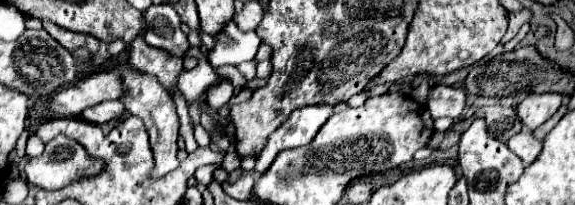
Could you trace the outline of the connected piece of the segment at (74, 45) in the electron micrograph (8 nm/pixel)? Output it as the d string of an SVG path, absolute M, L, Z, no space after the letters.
M43 20L43 28L45 28L63 48L67 48L69 52L73 52L73 50L77 50L77 48L87 48L87 52L89 52L91 56L95 56L97 50L99 50L99 40L93 38L93 36L89 36L89 34L77 34L77 32L61 30L57 24L53 24L53 22L49 22L49 20Z

